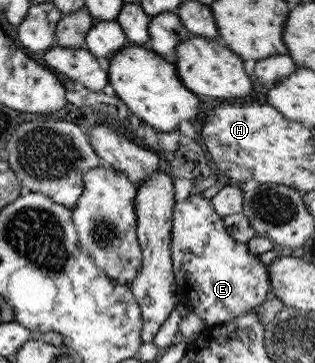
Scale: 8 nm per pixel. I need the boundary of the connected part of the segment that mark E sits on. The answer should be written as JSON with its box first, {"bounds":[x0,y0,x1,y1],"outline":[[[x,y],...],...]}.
{"bounds":[170,195,271,326],"outline":[[[188,195],[183,201],[175,202],[171,214],[170,261],[174,282],[178,289],[179,298],[184,300],[183,305],[198,314],[205,326],[218,326],[238,316],[266,299],[271,291],[266,266],[260,262],[257,254],[252,255],[246,244],[236,242],[228,236],[220,218],[209,205],[209,201],[199,195]]]}

